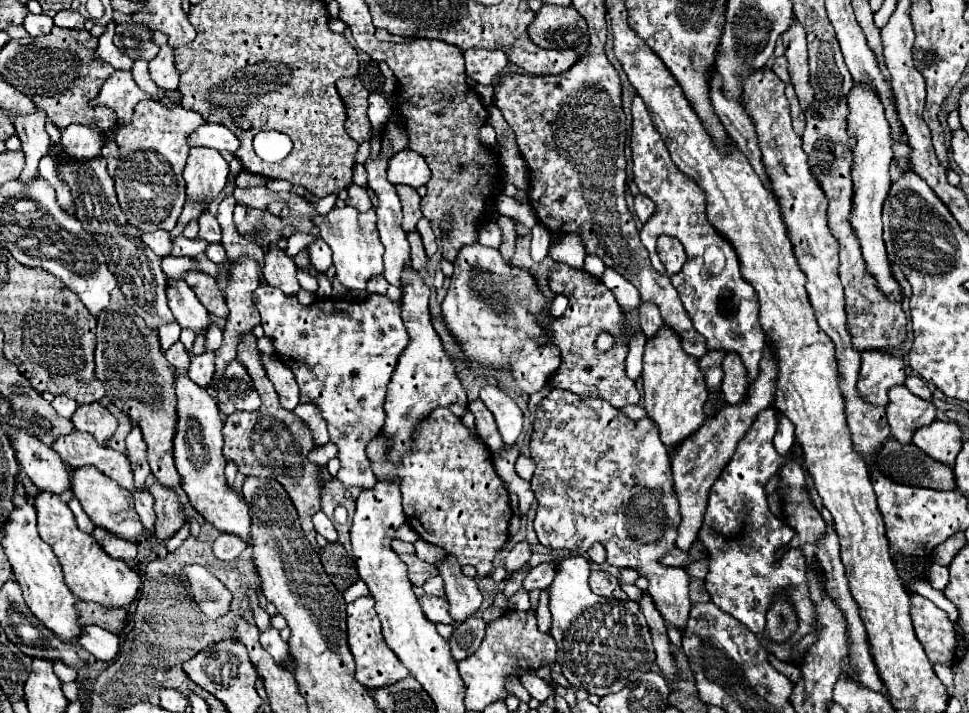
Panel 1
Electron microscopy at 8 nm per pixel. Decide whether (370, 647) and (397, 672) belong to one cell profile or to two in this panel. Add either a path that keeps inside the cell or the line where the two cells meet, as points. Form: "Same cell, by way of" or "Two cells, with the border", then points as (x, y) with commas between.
Same cell, by way of (381, 664)

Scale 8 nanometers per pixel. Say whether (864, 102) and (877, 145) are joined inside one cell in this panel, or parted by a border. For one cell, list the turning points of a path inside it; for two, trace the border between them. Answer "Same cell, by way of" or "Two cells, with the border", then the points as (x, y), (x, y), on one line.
Same cell, by way of (878, 142)

